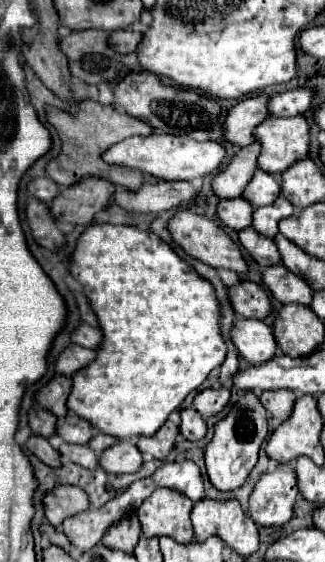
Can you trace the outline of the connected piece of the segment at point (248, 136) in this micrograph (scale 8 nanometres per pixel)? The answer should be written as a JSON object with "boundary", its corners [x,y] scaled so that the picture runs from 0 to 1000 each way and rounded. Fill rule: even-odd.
{"boundary":[[[788,169],[720,187],[689,208],[689,240],[726,262],[782,254],[782,230],[825,208],[825,169]]]}

